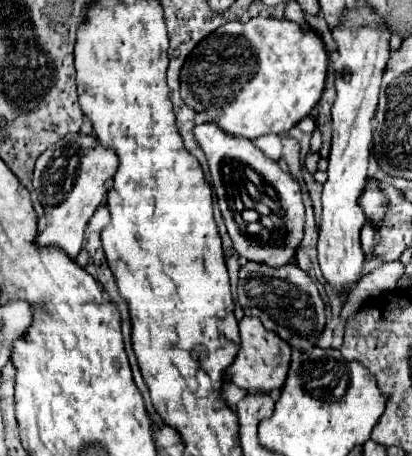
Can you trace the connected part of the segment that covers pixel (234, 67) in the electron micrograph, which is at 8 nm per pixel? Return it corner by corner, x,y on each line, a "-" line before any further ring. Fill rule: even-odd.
262,16
250,18
246,24
234,20
206,36
190,52
180,70
180,96
188,108
210,116
210,120
230,136
256,140
264,134
284,134
308,116
322,96
328,70
324,52
326,48
314,30
302,32
302,28
290,20

